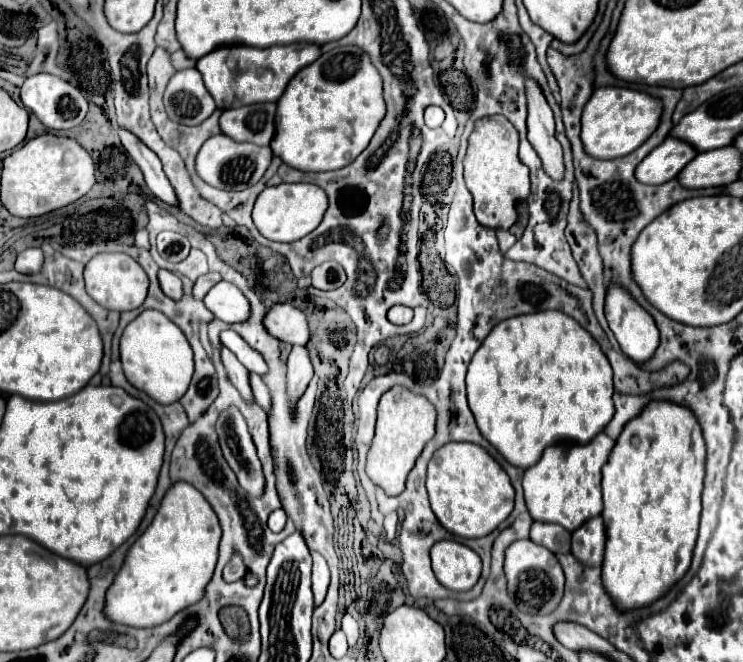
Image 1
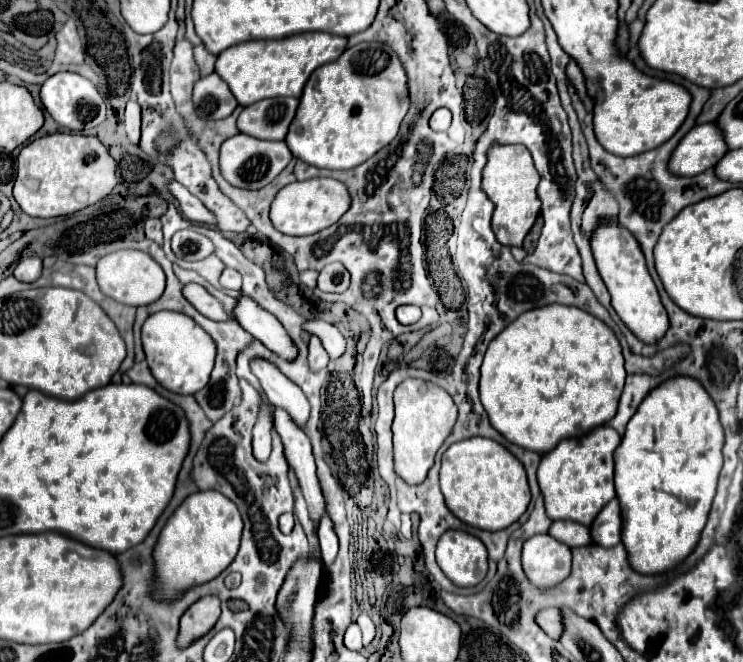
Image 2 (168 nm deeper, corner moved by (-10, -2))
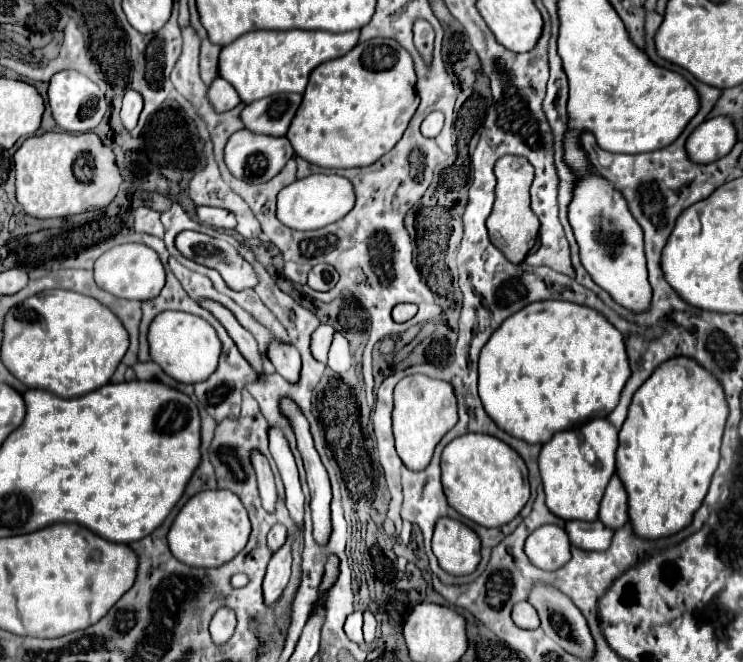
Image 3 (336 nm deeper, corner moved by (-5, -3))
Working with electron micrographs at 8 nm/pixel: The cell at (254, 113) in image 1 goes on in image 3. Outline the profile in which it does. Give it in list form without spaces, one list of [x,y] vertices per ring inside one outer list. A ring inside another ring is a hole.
[[[301,93],[271,95],[271,97],[249,103],[243,109],[241,119],[245,127],[253,133],[281,137],[287,133],[291,119],[295,117],[295,111],[301,105],[301,99],[303,99]]]

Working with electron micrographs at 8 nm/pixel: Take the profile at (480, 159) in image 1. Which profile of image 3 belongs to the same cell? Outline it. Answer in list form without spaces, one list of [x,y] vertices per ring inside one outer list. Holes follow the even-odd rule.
[[[505,155],[495,165],[495,177],[497,177],[497,199],[493,205],[493,211],[487,219],[487,231],[489,241],[515,265],[523,263],[531,247],[535,245],[537,233],[539,233],[539,219],[531,211],[529,203],[529,187],[533,181],[533,165],[525,157]]]

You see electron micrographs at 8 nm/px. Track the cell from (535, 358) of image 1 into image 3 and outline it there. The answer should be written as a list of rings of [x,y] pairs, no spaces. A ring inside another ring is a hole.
[[[539,301],[507,317],[491,335],[479,357],[479,397],[489,417],[509,435],[527,443],[547,443],[553,433],[589,419],[607,417],[629,379],[623,335],[601,313],[569,301]]]

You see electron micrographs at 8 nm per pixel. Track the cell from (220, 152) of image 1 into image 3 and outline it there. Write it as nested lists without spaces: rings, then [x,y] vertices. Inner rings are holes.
[[[239,129],[237,133],[233,133],[225,147],[225,163],[229,171],[235,177],[249,181],[249,183],[265,183],[273,179],[291,157],[293,157],[293,147],[287,137],[259,135],[259,133],[251,133],[249,129]]]

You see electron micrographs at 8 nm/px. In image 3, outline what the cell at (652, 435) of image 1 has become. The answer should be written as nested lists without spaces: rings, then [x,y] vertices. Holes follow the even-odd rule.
[[[675,357],[675,359],[669,359],[667,363],[661,363],[653,375],[649,377],[649,381],[645,381],[637,393],[633,395],[633,401],[631,401],[631,407],[629,407],[629,415],[619,431],[619,449],[617,449],[617,473],[621,475],[621,481],[625,481],[625,489],[627,489],[627,495],[629,495],[629,521],[633,525],[633,531],[643,537],[643,539],[657,539],[657,537],[665,537],[665,535],[673,535],[681,529],[685,529],[691,519],[693,519],[693,513],[701,507],[703,499],[705,499],[705,493],[709,489],[709,483],[711,483],[711,477],[717,469],[717,463],[719,463],[719,447],[721,447],[721,437],[723,437],[723,429],[725,429],[725,421],[727,421],[727,401],[725,401],[725,391],[721,389],[721,383],[713,377],[713,373],[705,371],[701,365],[697,365],[691,357]]]

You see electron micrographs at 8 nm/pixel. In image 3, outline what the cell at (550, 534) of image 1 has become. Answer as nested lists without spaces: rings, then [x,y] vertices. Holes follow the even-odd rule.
[[[599,519],[597,521],[567,521],[565,531],[569,535],[571,545],[581,547],[585,551],[605,551],[611,545],[613,533]]]

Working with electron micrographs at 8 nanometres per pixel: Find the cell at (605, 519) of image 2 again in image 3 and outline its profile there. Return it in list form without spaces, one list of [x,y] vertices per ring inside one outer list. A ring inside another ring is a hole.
[[[615,473],[607,485],[605,497],[601,501],[601,511],[599,511],[599,519],[611,527],[611,529],[619,529],[621,525],[627,523],[629,515],[629,505],[627,505],[627,491],[619,479],[619,475]]]

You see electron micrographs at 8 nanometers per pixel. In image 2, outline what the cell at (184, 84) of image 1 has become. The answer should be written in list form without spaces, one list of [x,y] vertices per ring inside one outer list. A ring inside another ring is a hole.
[[[216,72],[196,80],[194,92],[192,92],[192,104],[196,108],[196,114],[204,120],[226,118],[238,106],[236,98],[228,90],[226,82],[222,78],[218,78]]]

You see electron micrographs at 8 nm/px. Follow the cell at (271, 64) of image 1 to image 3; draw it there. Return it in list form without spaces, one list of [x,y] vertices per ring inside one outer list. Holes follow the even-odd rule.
[[[253,31],[221,49],[219,75],[229,81],[243,103],[253,103],[273,93],[303,93],[309,73],[331,59],[343,57],[359,41],[359,31]]]

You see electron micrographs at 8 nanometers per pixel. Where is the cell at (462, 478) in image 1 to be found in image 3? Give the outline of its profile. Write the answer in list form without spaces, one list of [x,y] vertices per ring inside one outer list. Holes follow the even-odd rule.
[[[467,433],[453,439],[443,449],[441,471],[449,505],[483,527],[501,527],[509,523],[529,501],[529,483],[523,477],[527,475],[525,461],[515,449],[493,435]]]

